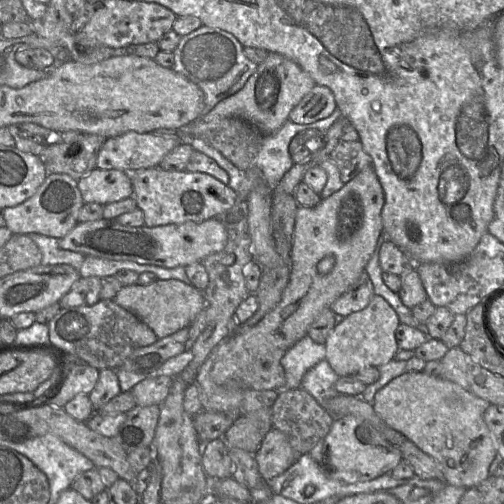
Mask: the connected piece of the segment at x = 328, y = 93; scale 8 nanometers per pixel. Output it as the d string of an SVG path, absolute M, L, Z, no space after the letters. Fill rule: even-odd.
M316 84L289 114L289 120L297 124L311 124L329 117L336 109L332 91Z

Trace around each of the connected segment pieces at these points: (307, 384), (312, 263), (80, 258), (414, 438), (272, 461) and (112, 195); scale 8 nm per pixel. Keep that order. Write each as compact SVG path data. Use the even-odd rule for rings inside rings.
M324 359L305 374L301 381L301 387L325 409L327 400L337 395L343 395L335 389L338 378L339 376L331 368L329 362Z
M368 166L356 177L314 207L300 207L296 213L294 239L291 252L291 270L289 281L279 303L268 312L257 324L251 327L240 327L226 340L220 343L218 357L211 370L211 379L215 384L227 389L251 388L255 390L280 391L286 387L285 371L280 364L283 355L308 335L308 331L317 317L342 294L344 294L366 269L380 237L383 234L382 209L385 195L379 178L373 167ZM332 256L335 266L328 274L318 272L319 262Z
M27 234L42 252L41 265L61 265L67 264L77 271L80 270L84 262L85 255L70 250L64 250L59 246L59 239L47 237L41 234Z
M423 371L392 379L375 394L372 403L386 425L403 434L440 465L446 484L466 489L489 476L490 464L497 455L495 441L483 417L489 405L458 384Z
M273 427L263 438L254 458L259 474L266 481L285 472L297 459L287 436Z
M95 168L78 180L84 203L106 205L132 197L132 175L117 169Z

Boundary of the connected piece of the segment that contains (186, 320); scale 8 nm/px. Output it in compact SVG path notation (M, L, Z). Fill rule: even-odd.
M158 279L148 285L137 283L123 286L114 301L147 324L155 332L158 339L170 336L187 327L205 308L203 292L191 283L185 283L177 279Z

